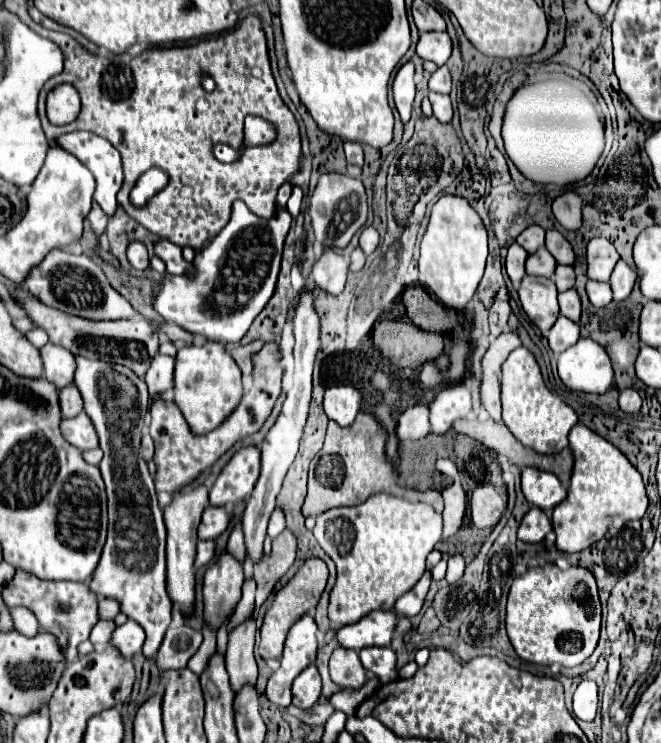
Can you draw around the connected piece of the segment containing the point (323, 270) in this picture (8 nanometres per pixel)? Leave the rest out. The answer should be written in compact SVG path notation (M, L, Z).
M326 248L312 268L316 286L320 286L330 294L340 294L344 290L346 274L348 274L348 258L332 248Z

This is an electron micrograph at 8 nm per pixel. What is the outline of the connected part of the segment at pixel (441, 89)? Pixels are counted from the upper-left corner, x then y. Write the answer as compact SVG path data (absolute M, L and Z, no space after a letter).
M440 66L440 68L430 76L428 88L430 88L432 92L438 92L438 94L450 94L450 72L448 72L446 66Z

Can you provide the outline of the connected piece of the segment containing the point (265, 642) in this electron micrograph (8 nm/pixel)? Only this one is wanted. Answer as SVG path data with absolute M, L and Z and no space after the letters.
M308 558L300 570L294 574L292 580L288 580L274 596L274 602L272 606L268 608L268 612L264 614L264 624L260 628L260 646L258 646L258 652L264 660L268 658L280 658L282 656L282 648L284 648L284 640L286 640L286 634L290 630L290 626L302 618L310 608L314 608L320 600L320 594L326 586L326 580L328 580L328 568L326 564L320 560L320 558Z

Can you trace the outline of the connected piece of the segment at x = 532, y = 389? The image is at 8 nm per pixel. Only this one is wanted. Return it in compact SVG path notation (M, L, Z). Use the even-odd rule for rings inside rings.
M516 348L508 360L502 364L502 420L510 428L510 432L528 448L540 452L540 454L558 454L568 446L568 432L578 422L576 412L568 404L560 400L560 397L544 386L540 368L536 358L524 348Z

